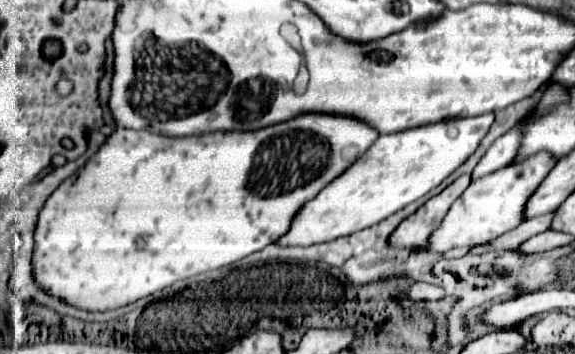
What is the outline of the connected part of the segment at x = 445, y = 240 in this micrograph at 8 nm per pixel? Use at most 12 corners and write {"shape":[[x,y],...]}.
{"shape":[[539,151],[473,179],[429,249],[483,245],[525,221],[555,167]]}

